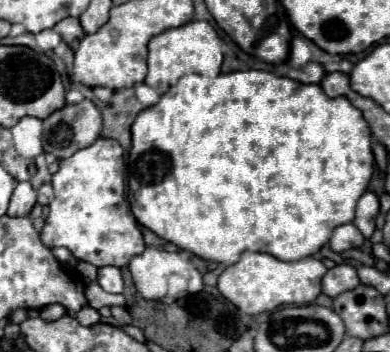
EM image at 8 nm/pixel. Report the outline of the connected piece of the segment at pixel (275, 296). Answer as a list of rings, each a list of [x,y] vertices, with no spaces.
[[[245,251],[241,259],[227,267],[219,281],[217,289],[221,295],[231,301],[239,311],[247,315],[257,315],[263,311],[273,311],[279,305],[307,305],[317,299],[321,293],[321,279],[327,273],[327,267],[315,259],[315,257],[305,257],[299,261],[279,261],[273,255],[267,253],[255,253],[255,251]]]

